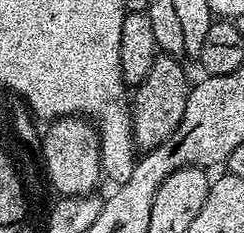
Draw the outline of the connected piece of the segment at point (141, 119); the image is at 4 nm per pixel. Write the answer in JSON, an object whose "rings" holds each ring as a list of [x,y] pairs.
{"rings":[[[158,53],[155,64],[131,94],[133,111],[133,141],[138,151],[144,152],[159,148],[175,128],[179,128],[179,120],[183,120],[183,111],[187,108],[191,81],[181,67],[180,57]]]}

